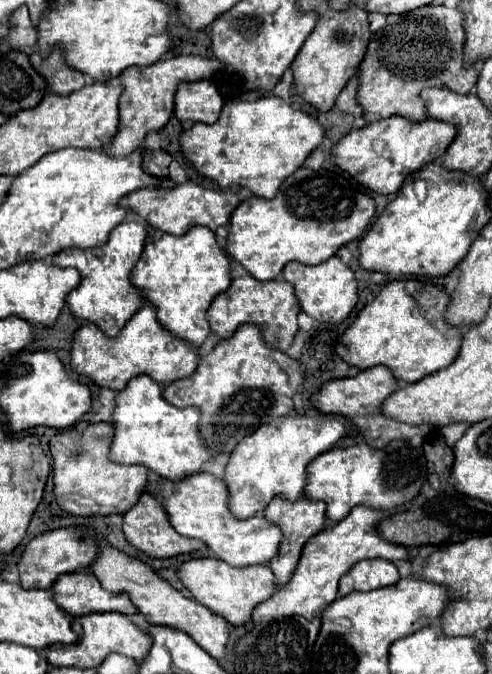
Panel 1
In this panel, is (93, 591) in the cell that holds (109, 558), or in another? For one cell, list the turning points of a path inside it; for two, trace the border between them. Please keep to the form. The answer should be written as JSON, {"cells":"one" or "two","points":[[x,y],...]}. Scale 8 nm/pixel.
{"cells":"two","points":[[87,570],[90,570],[90,573],[99,578],[104,589],[111,592],[127,593],[130,601],[138,609],[139,615]]}

